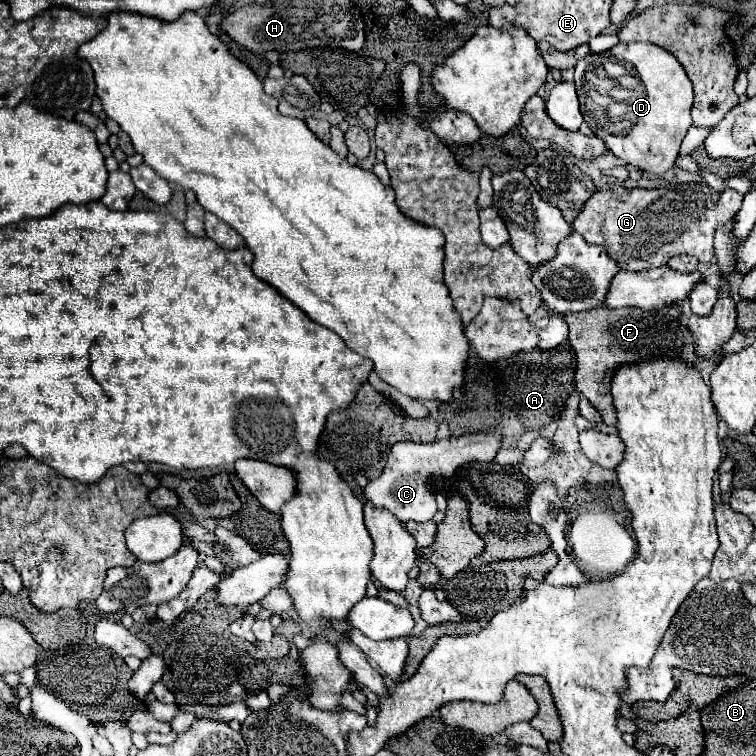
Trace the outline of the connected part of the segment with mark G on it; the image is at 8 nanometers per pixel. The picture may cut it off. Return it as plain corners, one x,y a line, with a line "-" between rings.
606,184
596,190
572,222
572,228
590,244
606,248
608,256
624,270
640,272
664,266
672,256
690,254
700,262
714,258
714,232
732,220
740,210
740,194
732,188
724,190
714,202
708,184
676,184
668,188
622,188

